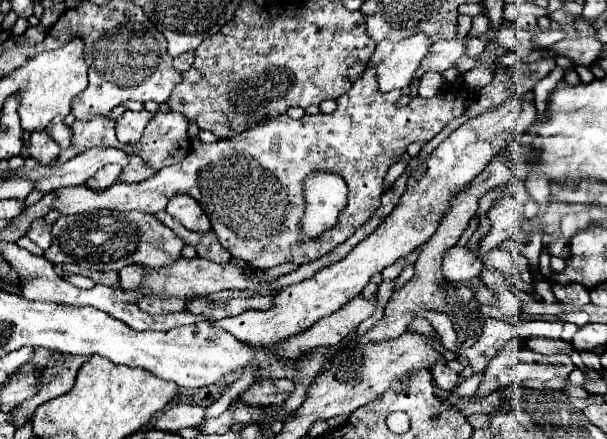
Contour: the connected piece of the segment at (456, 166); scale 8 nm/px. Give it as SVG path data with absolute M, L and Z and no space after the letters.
M514 95L505 103L487 109L483 115L477 115L475 119L469 119L459 129L455 129L409 177L407 189L401 195L393 213L345 259L321 269L311 279L281 289L273 297L271 309L245 311L237 317L221 319L215 325L221 325L221 329L225 329L243 343L253 343L255 347L257 345L273 347L275 343L309 329L315 321L347 305L353 297L357 297L365 289L365 285L371 281L375 273L381 273L385 267L393 265L399 257L407 257L411 249L417 249L433 235L433 229L437 229L437 217L441 215L441 209L449 205L453 193L469 185L483 171L483 167L501 151L501 147L509 143L511 135L515 133L517 116L514 111L520 111L517 102L520 104L520 99L517 101L517 95Z

